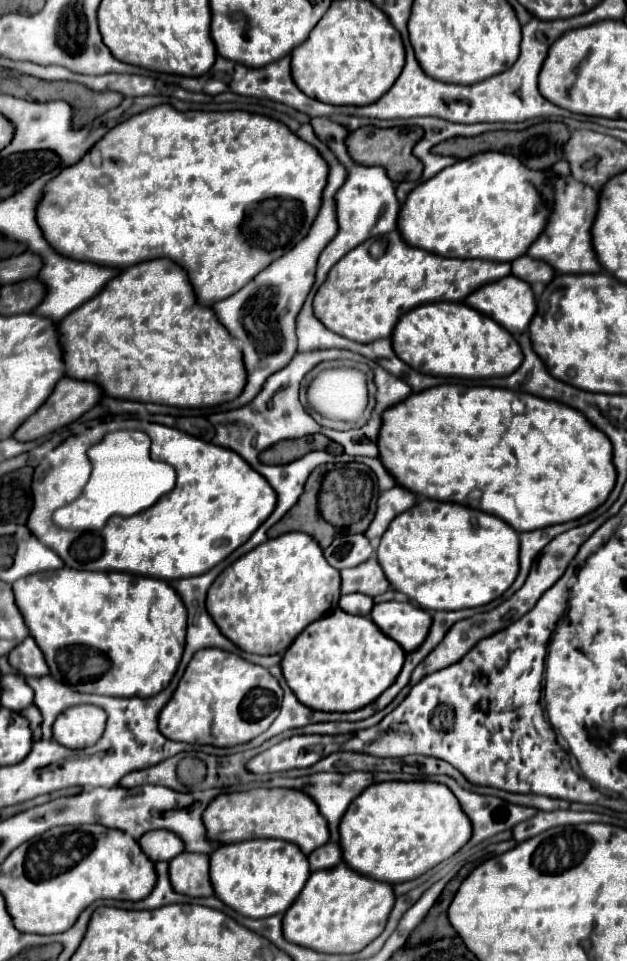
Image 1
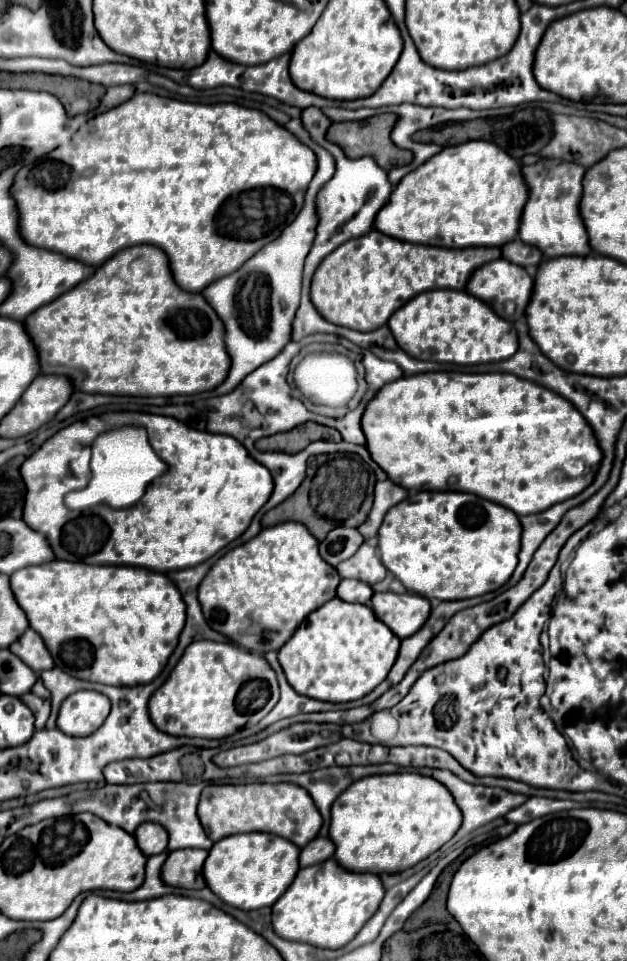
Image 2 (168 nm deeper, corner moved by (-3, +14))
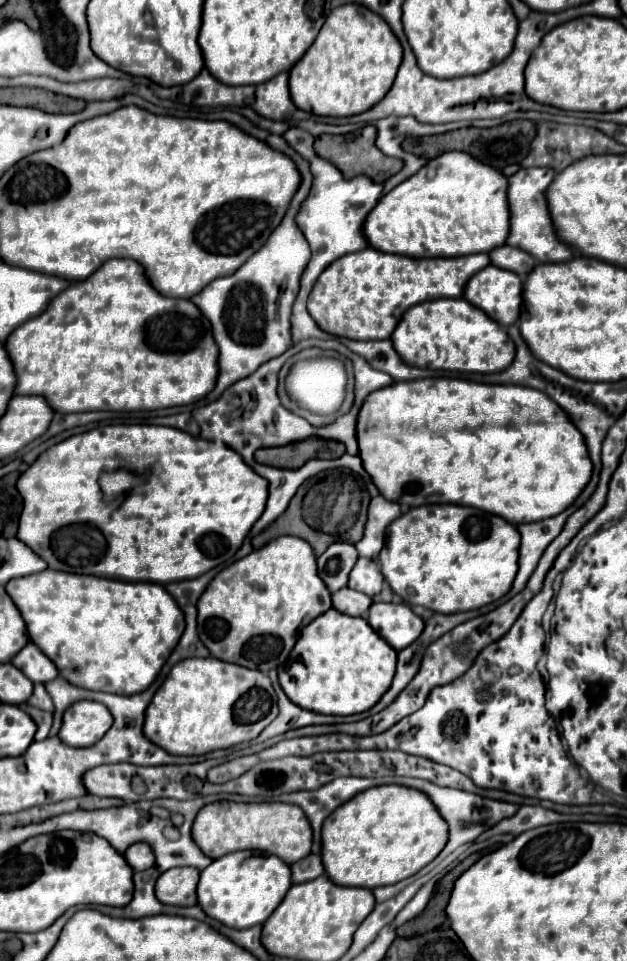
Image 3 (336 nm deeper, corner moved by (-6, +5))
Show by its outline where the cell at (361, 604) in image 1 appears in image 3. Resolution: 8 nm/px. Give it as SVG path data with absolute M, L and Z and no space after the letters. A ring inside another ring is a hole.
M344 587L332 593L332 607L350 617L366 617L370 605L372 605L372 599L368 595L354 591L350 587Z

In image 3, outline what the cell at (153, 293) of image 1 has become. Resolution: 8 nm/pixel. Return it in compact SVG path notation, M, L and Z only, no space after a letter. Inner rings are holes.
M110 259L102 263L102 267L92 273L88 279L68 285L58 297L54 297L48 303L48 309L40 317L34 317L32 321L26 321L24 325L16 327L12 337L6 339L4 349L8 351L12 365L16 369L16 395L42 395L46 403L52 407L54 413L86 413L86 411L154 411L164 407L178 407L178 405L190 405L206 397L212 387L216 385L218 377L218 345L212 337L210 323L202 317L198 307L190 303L188 299L170 299L160 295L146 279L142 265L138 265L134 259Z

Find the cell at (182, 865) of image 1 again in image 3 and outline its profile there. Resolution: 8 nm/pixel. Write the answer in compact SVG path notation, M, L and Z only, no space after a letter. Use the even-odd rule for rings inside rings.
M176 867L164 871L156 881L156 899L164 905L196 905L196 885L200 871L192 867Z

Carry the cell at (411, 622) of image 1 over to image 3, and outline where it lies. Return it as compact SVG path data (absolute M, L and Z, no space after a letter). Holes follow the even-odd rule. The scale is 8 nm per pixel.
M374 603L368 613L368 623L396 651L414 643L424 629L424 621L404 603Z

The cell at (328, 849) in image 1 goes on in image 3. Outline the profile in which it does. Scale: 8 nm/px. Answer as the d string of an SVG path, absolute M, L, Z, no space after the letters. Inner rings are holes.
M308 855L302 861L296 861L290 867L290 871L292 871L292 883L294 885L306 883L306 881L312 881L312 879L324 875L324 867L322 867L320 855Z

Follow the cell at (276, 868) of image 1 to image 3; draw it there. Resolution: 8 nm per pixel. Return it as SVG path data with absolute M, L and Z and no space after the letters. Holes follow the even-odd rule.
M238 851L212 861L200 873L196 893L198 905L208 917L220 921L226 927L248 929L254 925L262 925L272 915L290 885L290 867L282 859L274 855L260 855L254 851Z

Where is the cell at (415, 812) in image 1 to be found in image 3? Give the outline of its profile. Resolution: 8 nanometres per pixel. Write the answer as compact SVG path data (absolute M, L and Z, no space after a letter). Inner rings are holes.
M402 785L372 787L352 797L328 815L322 825L322 849L326 877L340 887L384 887L416 875L446 845L448 825L432 809L432 801L416 789Z

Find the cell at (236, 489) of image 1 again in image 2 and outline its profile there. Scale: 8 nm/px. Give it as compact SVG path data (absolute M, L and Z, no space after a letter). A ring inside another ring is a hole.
M105 412L99 416L89 416L87 420L73 422L71 426L63 428L49 438L39 450L35 450L25 460L25 464L21 466L21 476L27 486L23 520L33 530L41 530L47 536L59 560L71 560L71 562L77 560L85 564L125 564L125 566L141 566L155 572L191 568L209 560L215 552L225 548L229 542L233 542L249 528L253 516L261 510L261 506L269 500L273 492L273 478L269 476L269 470L263 464L257 464L257 460L253 460L247 454L247 450L237 440L233 440L233 436L201 432L189 428L185 422L177 418L143 414L143 412ZM123 424L147 428L153 450L169 466L167 476L161 476L153 484L149 484L145 496L129 508L117 510L101 504L87 512L69 510L63 502L63 496L75 488L85 488L85 478L89 478L91 474L89 460L95 438L101 432Z

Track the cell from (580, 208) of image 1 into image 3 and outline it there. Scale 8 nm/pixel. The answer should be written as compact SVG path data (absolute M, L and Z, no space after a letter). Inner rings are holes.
M544 167L520 169L508 177L506 197L508 197L508 207L510 207L510 231L508 231L506 243L530 253L540 263L542 261L566 261L566 259L572 259L574 255L574 251L568 245L564 245L562 241L554 237L554 227L552 227L550 213L546 207L546 197L544 197L552 179L554 179L554 173Z

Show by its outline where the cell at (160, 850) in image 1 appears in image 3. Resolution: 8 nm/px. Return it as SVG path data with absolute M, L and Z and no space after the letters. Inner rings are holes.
M134 843L130 849L126 849L124 859L134 871L144 871L154 865L154 853L146 843Z

